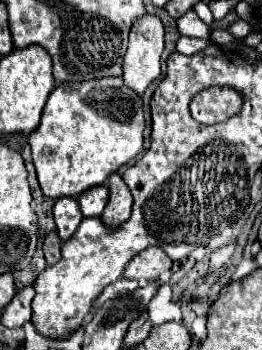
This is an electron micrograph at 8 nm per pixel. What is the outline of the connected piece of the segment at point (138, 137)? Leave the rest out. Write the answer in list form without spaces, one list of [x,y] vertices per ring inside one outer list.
[[[94,78],[58,84],[42,112],[40,126],[28,134],[40,190],[48,198],[78,198],[84,190],[104,184],[112,172],[128,164],[144,146],[144,108],[122,78]]]

